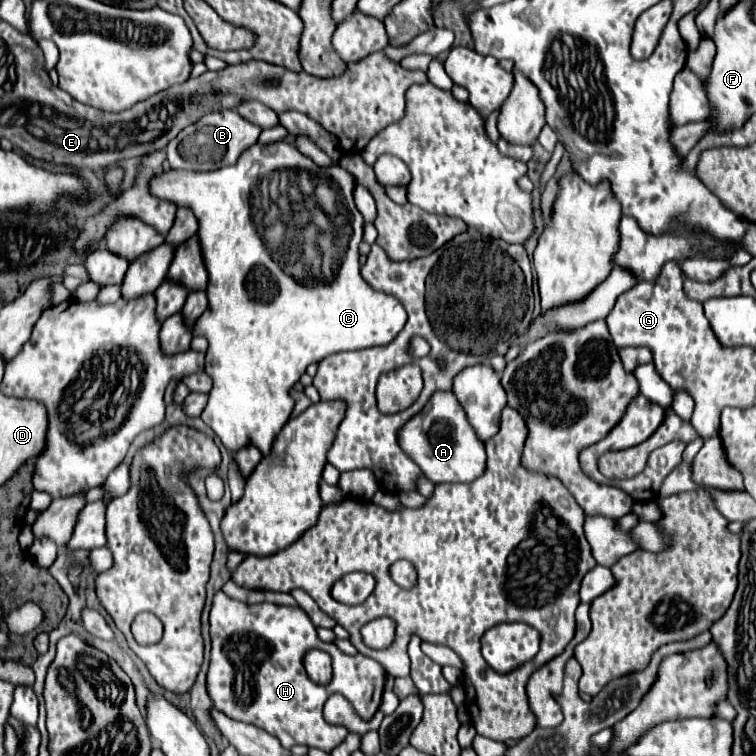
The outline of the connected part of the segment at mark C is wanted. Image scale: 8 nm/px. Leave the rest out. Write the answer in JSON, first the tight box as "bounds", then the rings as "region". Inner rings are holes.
{"bounds":[150,144,406,454],"region":[[[254,144],[234,166],[214,172],[166,170],[150,182],[156,198],[176,202],[178,208],[190,206],[198,220],[196,234],[208,270],[208,310],[196,320],[194,330],[196,336],[204,336],[210,342],[206,374],[212,376],[214,382],[202,420],[218,434],[230,452],[240,450],[248,442],[254,442],[262,454],[270,452],[272,440],[288,422],[294,406],[288,390],[300,380],[308,364],[342,350],[384,346],[392,342],[406,324],[402,304],[384,292],[372,290],[360,274],[358,244],[363,238],[364,219],[354,202],[355,179],[340,165],[339,170],[329,170],[329,178],[342,192],[342,203],[350,212],[354,234],[336,278],[312,288],[302,286],[284,274],[268,254],[250,218],[252,182],[246,172],[282,168],[310,171],[312,166],[312,160],[300,154],[294,144]],[[356,222],[360,222],[362,230],[354,228]]]}

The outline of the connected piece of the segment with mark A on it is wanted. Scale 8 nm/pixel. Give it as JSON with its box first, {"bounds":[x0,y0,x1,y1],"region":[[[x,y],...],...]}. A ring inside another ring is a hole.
{"bounds":[398,390,486,484],"region":[[[438,390],[426,402],[426,408],[418,412],[412,420],[408,420],[398,430],[400,448],[420,466],[422,474],[430,478],[434,484],[440,482],[472,482],[486,468],[486,452],[484,442],[480,442],[470,428],[466,414],[452,392]],[[426,410],[428,410],[428,430],[426,426]]]}

